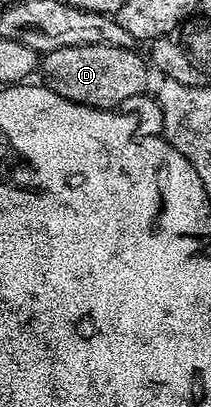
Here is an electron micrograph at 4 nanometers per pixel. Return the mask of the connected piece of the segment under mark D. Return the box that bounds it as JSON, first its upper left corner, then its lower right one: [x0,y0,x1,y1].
[43,47,150,109]

